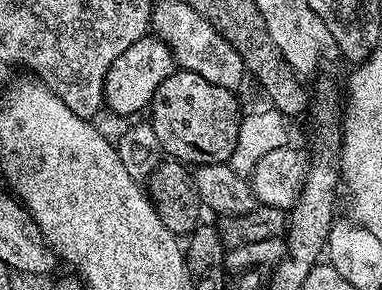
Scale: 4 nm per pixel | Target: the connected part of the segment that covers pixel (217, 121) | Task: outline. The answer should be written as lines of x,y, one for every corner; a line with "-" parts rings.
176,70
172,76
165,78
165,82
157,86
157,94
153,94
149,105
149,122
164,153
188,166
228,163
232,159
230,156
240,151
238,131
245,115
244,109
239,109
239,100
235,95
232,89
225,86
213,86
213,82
201,78
201,74

